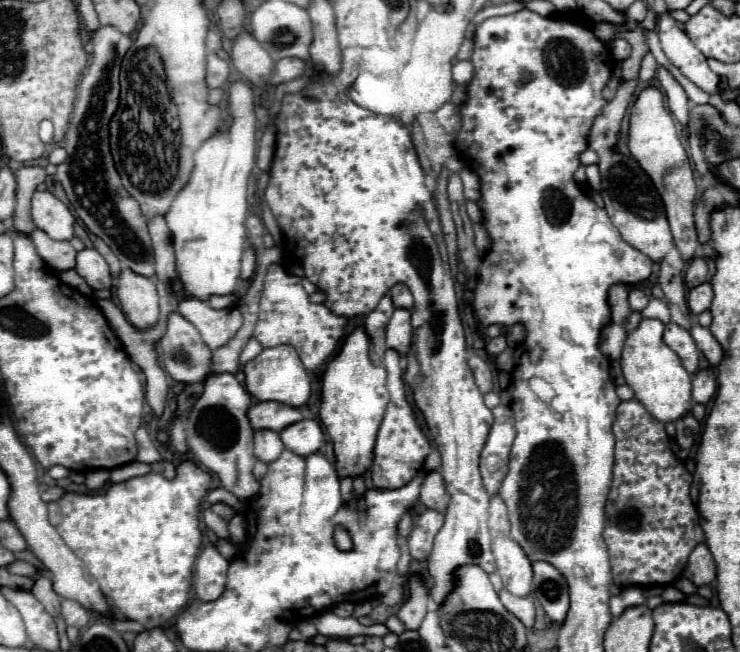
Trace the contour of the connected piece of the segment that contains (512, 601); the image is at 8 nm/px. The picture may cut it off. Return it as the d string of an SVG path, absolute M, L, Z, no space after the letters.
M506 589L500 591L500 601L508 611L512 611L526 627L534 625L534 601L530 597L516 597Z

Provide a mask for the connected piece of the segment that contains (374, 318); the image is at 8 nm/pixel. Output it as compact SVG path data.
M386 293L384 299L378 303L378 307L364 319L364 327L372 339L372 345L378 353L384 353L386 351L386 343L384 343L384 329L386 329L386 323L388 319L392 317L392 311L394 311L394 303L392 303L392 297Z

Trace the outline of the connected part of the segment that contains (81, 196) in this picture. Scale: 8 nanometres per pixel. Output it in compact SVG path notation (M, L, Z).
M100 27L94 37L94 53L92 53L92 63L88 65L86 73L82 75L80 87L78 87L78 97L74 103L74 111L64 137L64 149L68 151L68 159L64 163L58 165L56 169L56 179L62 183L74 211L78 213L78 217L86 223L86 227L98 235L112 251L114 255L120 259L122 267L128 267L140 275L152 277L154 275L154 255L152 255L152 243L150 243L150 235L148 235L148 221L144 219L140 205L136 203L136 199L132 199L132 195L128 195L128 191L124 191L120 175L114 167L112 155L110 155L110 119L114 117L118 103L120 103L120 63L126 55L126 51L132 45L132 39L128 35L122 35L118 29L114 27Z

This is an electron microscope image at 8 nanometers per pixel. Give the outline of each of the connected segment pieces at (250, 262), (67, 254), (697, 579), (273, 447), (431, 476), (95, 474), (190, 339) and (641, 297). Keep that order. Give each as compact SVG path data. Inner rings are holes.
M246 247L244 255L242 255L242 271L240 271L240 279L248 281L254 275L256 269L256 249L254 247Z
M34 229L30 235L40 259L54 271L62 273L76 267L76 251L70 241L54 241L44 231Z
M702 543L698 545L690 557L688 557L688 565L686 565L686 577L696 585L696 587L702 587L702 585L710 585L714 579L716 579L716 565L714 565L714 559L712 559L712 553L710 549Z
M256 431L254 433L254 455L264 461L270 463L274 459L280 457L280 453L284 451L284 445L280 443L280 437L276 431Z
M428 471L422 487L420 487L420 501L434 511L444 513L448 507L448 493L444 487L444 479L438 471Z
M106 469L88 471L88 473L86 473L86 487L88 487L90 491L96 491L96 489L100 489L100 487L108 481L108 477L110 477L110 473L108 473Z
M180 313L168 315L168 329L156 345L162 369L182 383L204 381L210 373L212 351L200 339L200 333L192 323L188 323ZM208 361L208 369L206 369Z
M632 289L630 291L630 295L628 295L628 303L630 303L630 307L632 307L632 311L642 311L646 305L648 305L648 297L644 295L644 291L640 291L640 289Z

